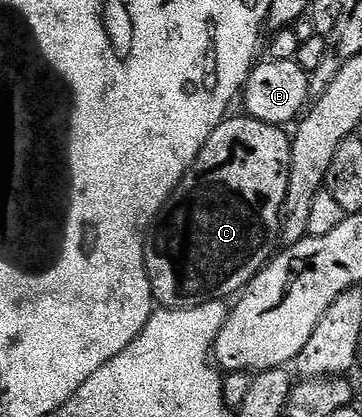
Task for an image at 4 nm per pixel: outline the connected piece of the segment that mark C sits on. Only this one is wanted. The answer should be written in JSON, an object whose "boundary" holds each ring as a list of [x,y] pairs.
{"boundary":[[[230,115],[219,123],[219,127],[215,127],[215,131],[211,131],[203,151],[199,151],[196,163],[189,169],[188,176],[184,181],[177,184],[177,190],[165,202],[165,207],[156,218],[145,243],[145,270],[153,288],[153,300],[158,306],[166,309],[186,309],[187,307],[199,307],[208,301],[225,301],[229,299],[232,293],[234,295],[240,294],[249,284],[249,281],[272,261],[275,250],[278,248],[276,245],[279,245],[283,210],[289,194],[289,172],[291,171],[293,142],[290,134],[284,132],[286,130],[280,125],[268,125],[248,115],[241,115],[241,117]]]}

